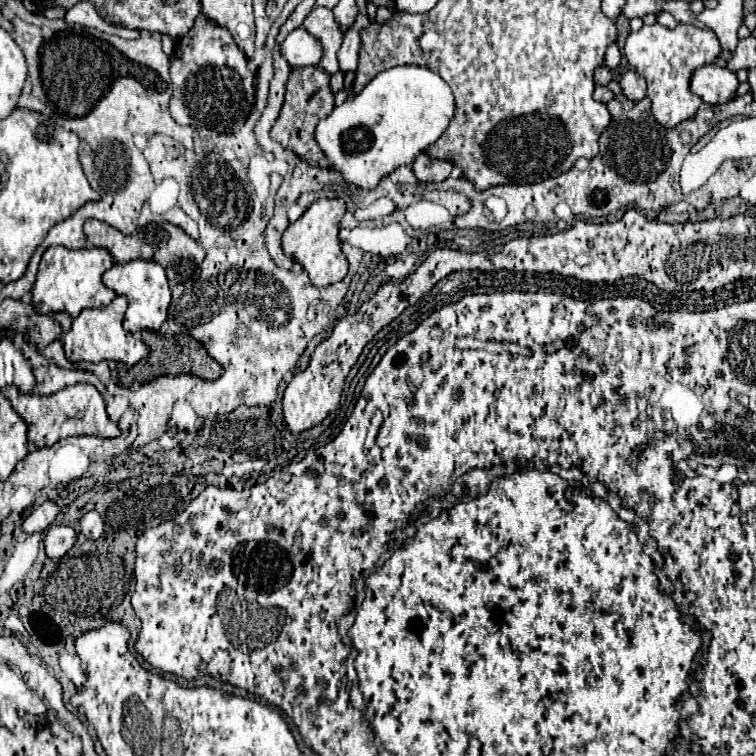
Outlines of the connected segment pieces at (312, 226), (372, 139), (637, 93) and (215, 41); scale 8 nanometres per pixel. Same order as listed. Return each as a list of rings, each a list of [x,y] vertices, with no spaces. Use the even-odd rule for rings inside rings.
[[[342,197],[318,199],[304,211],[304,215],[294,225],[286,229],[282,237],[284,253],[294,261],[302,263],[304,271],[310,275],[312,285],[316,287],[328,287],[332,283],[338,283],[348,273],[348,259],[344,257],[338,239],[338,229],[344,213],[346,213],[346,203]]]
[[[420,65],[392,67],[376,75],[358,95],[346,99],[326,119],[322,119],[316,127],[316,141],[332,161],[332,167],[340,171],[348,183],[362,189],[374,189],[382,177],[390,175],[400,165],[412,165],[416,155],[438,141],[454,117],[454,109],[456,101],[452,97],[452,89],[436,71]]]
[[[630,69],[622,79],[620,79],[620,87],[622,93],[630,99],[630,101],[640,101],[646,97],[646,81],[642,75],[638,75],[634,69]]]
[[[198,15],[188,35],[176,41],[174,55],[170,57],[170,79],[174,85],[170,97],[174,121],[196,129],[230,131],[246,121],[256,99],[254,73],[248,69],[246,55],[228,29],[204,15]]]

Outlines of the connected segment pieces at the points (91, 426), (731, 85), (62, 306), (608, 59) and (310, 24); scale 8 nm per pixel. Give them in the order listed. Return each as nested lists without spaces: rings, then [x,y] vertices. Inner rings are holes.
[[[78,383],[44,397],[24,395],[22,401],[24,401],[24,407],[20,415],[28,423],[28,441],[32,441],[36,447],[50,447],[58,439],[64,439],[70,435],[96,435],[96,437],[120,435],[120,427],[114,421],[110,421],[104,407],[104,399],[94,385]]]
[[[706,65],[694,71],[690,89],[708,105],[724,105],[732,101],[738,89],[738,77],[734,71],[718,65]]]
[[[62,245],[50,247],[40,261],[38,277],[32,289],[32,303],[38,313],[54,313],[54,311],[66,311],[72,317],[76,317],[86,307],[104,309],[110,305],[116,297],[112,289],[108,289],[102,283],[102,273],[114,265],[112,255],[108,249],[90,247],[90,249],[66,249]]]
[[[610,45],[608,49],[606,49],[606,55],[604,55],[604,65],[608,67],[608,69],[616,69],[618,65],[620,65],[620,49],[616,47],[616,45]]]
[[[314,7],[310,11],[310,15],[304,19],[302,27],[312,33],[314,37],[318,37],[324,45],[324,55],[320,59],[320,67],[324,71],[328,71],[330,75],[334,75],[338,71],[338,59],[336,59],[336,51],[342,45],[344,39],[344,31],[340,29],[332,9],[326,7]]]

